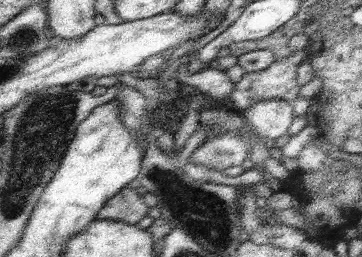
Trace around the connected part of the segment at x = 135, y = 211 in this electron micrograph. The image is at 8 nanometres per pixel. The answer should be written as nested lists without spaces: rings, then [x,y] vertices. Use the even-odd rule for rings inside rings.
[[[126,188],[110,199],[97,216],[98,219],[136,224],[142,217],[146,217],[146,213],[148,213],[148,207],[142,195],[138,195],[134,188]]]

